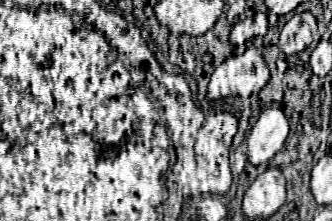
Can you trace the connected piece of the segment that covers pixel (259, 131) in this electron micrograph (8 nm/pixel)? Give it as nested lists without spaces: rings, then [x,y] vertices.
[[[270,108],[264,110],[258,122],[252,126],[246,144],[248,144],[248,160],[254,166],[270,162],[286,142],[286,126],[288,120],[282,110]]]

